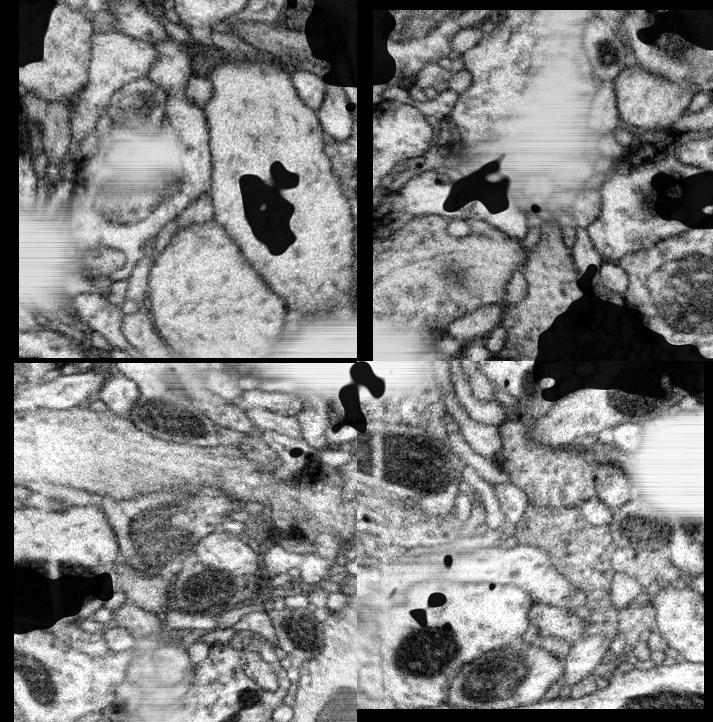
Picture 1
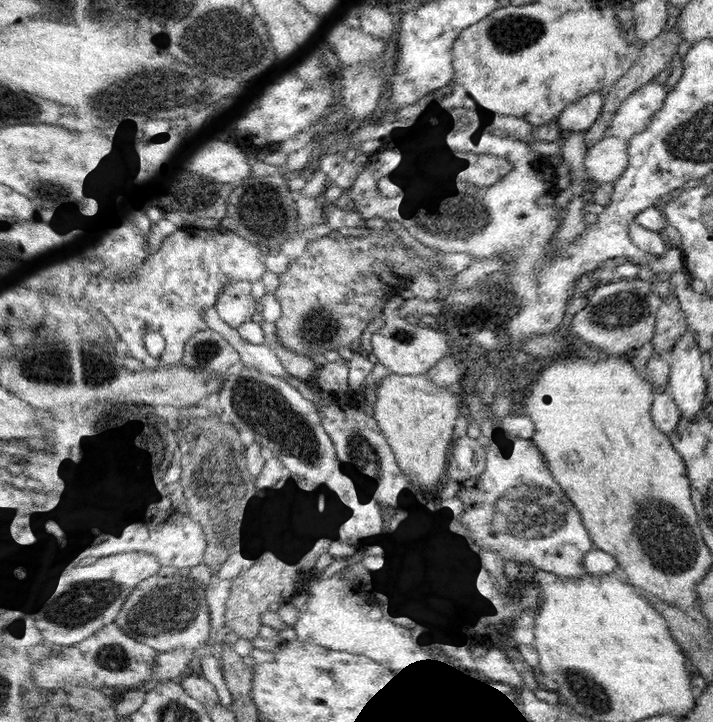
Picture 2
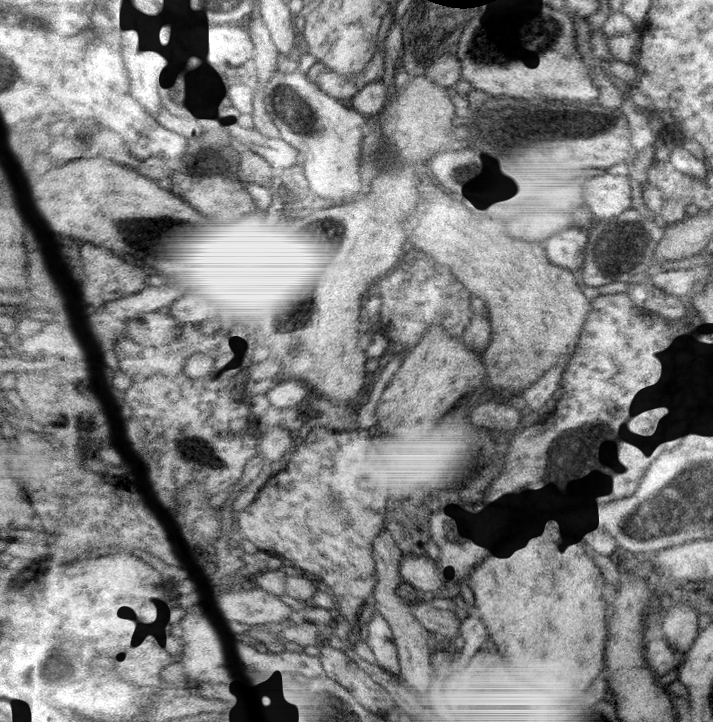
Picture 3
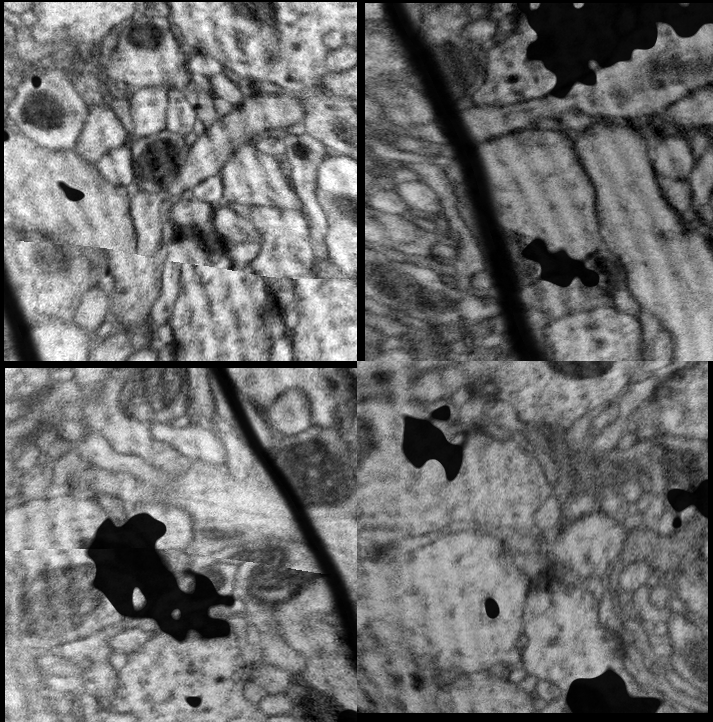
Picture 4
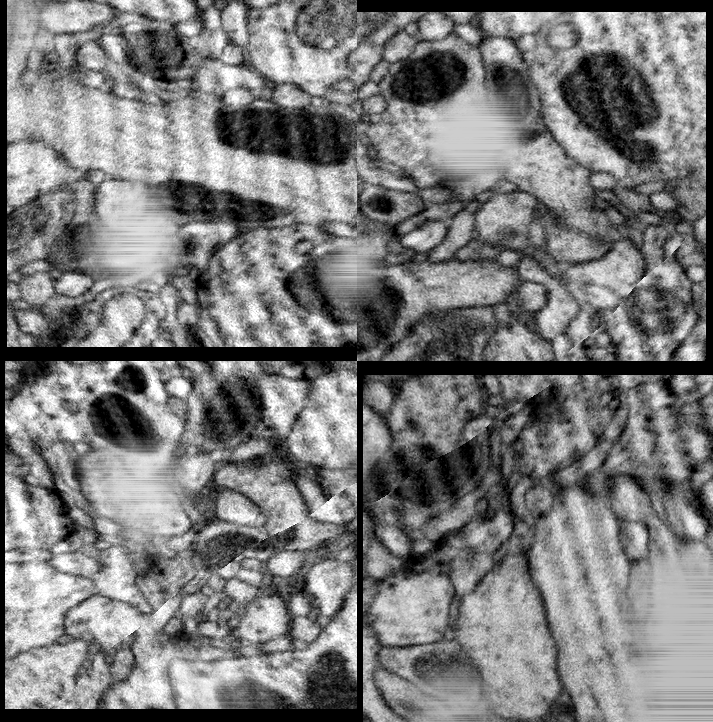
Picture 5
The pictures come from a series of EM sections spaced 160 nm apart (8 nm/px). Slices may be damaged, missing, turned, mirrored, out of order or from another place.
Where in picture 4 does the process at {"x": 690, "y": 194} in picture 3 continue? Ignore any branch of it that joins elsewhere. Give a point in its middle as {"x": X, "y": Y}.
{"x": 202, "y": 102}

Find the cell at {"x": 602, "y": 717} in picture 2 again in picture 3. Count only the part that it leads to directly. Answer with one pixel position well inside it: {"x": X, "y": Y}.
{"x": 551, "y": 609}

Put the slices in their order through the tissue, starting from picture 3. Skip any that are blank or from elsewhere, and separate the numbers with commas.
3, 4, 5, 1, 2

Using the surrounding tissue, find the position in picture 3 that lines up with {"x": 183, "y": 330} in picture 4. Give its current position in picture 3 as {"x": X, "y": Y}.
{"x": 567, "y": 398}

